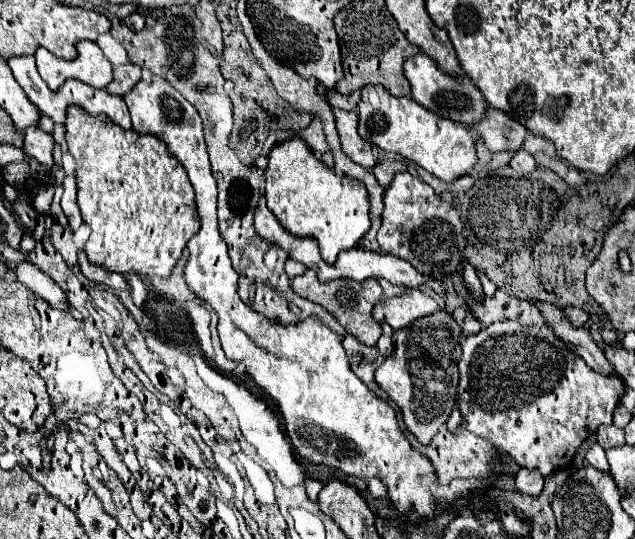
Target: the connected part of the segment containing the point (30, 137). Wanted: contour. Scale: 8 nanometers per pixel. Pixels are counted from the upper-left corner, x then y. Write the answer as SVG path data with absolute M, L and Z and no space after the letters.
M29 126L25 128L25 144L23 152L31 158L35 158L43 166L53 164L53 136L39 130L39 126Z

